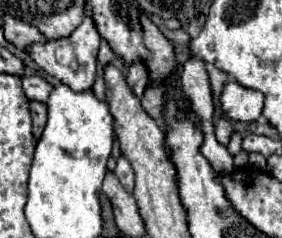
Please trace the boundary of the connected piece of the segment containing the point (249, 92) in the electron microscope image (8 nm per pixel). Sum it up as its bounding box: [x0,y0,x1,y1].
[222,79,264,123]

